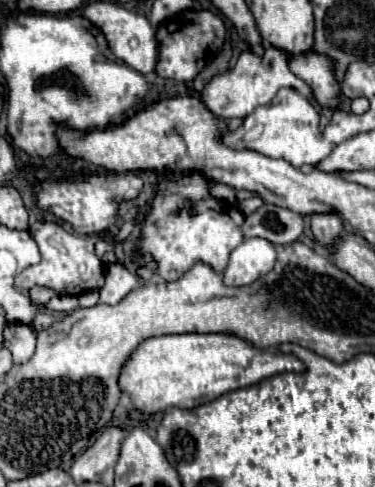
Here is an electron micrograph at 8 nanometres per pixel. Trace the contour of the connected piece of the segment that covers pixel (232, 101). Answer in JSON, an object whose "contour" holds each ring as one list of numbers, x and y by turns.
{"contour":[[265,46,265,54,259,56,257,52,253,52,251,48,245,48,237,62,235,68,231,68,231,72,227,70,221,76,215,76,205,88,203,88,203,104,217,116,217,118,245,118,247,114,251,114,257,106,269,104,275,94,281,88,295,88,301,96,305,98,313,98,313,90,307,82,303,82,301,78,297,78,291,68,291,54,273,46]]}

